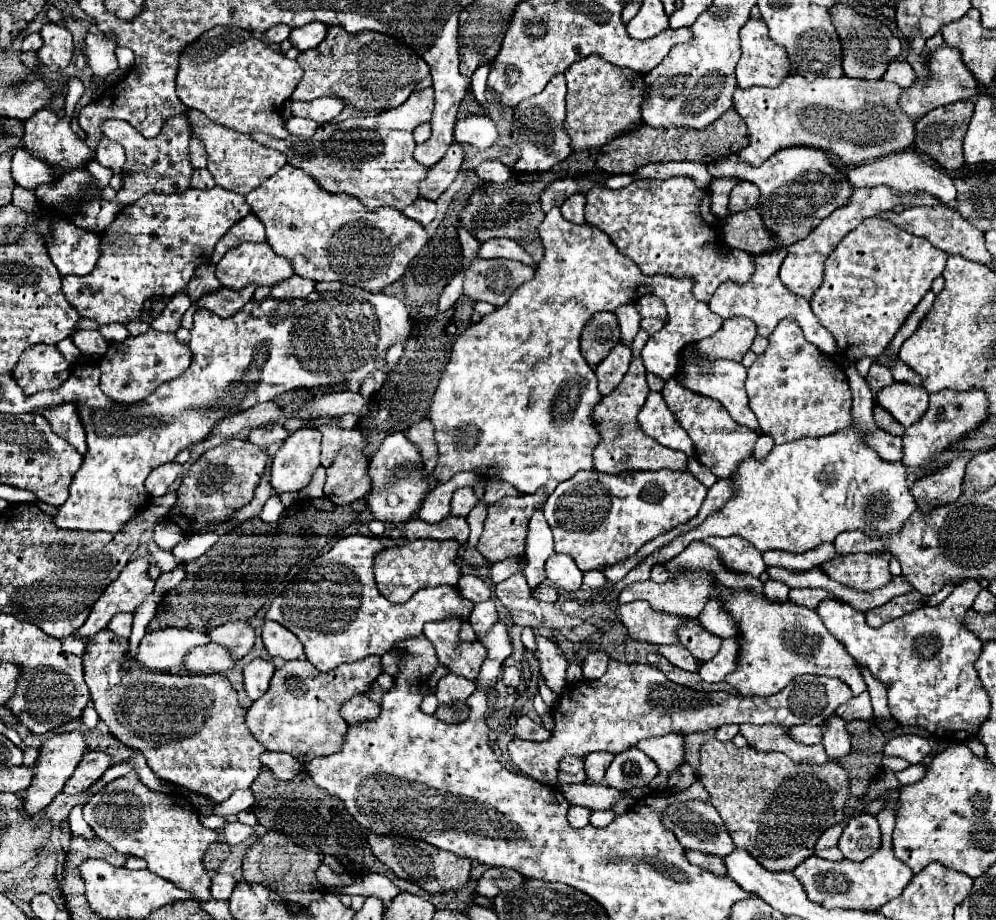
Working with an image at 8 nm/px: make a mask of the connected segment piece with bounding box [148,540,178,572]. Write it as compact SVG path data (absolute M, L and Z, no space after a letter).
M154 540L148 542L148 550L150 550L150 554L154 556L154 562L156 562L156 566L158 566L162 572L168 572L168 570L174 570L174 568L176 568L178 562L174 560L172 552L160 550L160 548L154 544Z

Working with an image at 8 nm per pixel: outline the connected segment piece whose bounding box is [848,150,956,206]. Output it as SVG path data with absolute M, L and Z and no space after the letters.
M906 150L906 152L896 152L896 154L890 154L886 158L880 158L880 160L874 160L870 164L860 164L860 166L854 166L850 172L848 172L848 180L852 186L880 186L880 184L886 184L894 190L894 194L904 194L904 192L928 192L932 196L936 196L940 202L946 202L948 206L954 204L956 200L956 188L954 188L954 182L952 178L942 172L940 168L932 166L932 164L924 164L920 162L920 156L912 150Z

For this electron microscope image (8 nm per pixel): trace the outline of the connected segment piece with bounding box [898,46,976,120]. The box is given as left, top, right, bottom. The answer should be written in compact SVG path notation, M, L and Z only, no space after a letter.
M940 46L938 50L930 52L930 76L932 76L932 82L926 88L922 88L916 82L914 86L910 86L902 92L900 102L898 102L900 108L916 120L920 120L926 112L930 112L938 106L946 106L946 104L952 104L952 102L958 102L958 100L968 100L976 94L976 82L974 82L972 72L964 66L960 52L950 48L950 46Z

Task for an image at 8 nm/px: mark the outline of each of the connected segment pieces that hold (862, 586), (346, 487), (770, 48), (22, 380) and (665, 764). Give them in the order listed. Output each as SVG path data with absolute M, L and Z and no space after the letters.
M838 554L832 560L824 562L820 568L834 578L836 582L852 588L852 590L878 590L886 582L890 582L892 574L888 570L890 554L870 556L870 554Z
M346 446L326 468L326 486L324 496L334 504L350 504L358 498L364 498L370 492L370 478L366 474L368 458L362 450Z
M748 20L746 26L742 26L739 33L741 45L741 57L736 66L736 80L738 80L738 88L746 90L752 86L778 86L788 74L792 74L790 68L790 60L788 54L782 46L776 46L770 36L768 36L768 28L762 20Z
M38 344L24 350L12 376L26 394L58 388L70 376L70 364L52 344Z
M668 734L660 738L648 738L636 744L638 750L648 754L656 764L658 764L658 776L656 782L650 786L654 790L666 790L668 786L668 776L682 764L686 762L686 746L684 740L678 734Z

